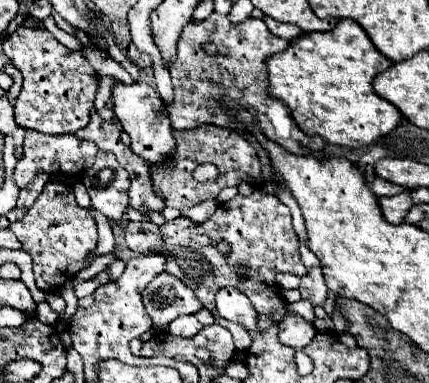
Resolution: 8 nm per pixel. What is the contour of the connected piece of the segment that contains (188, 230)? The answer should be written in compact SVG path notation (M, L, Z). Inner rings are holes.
M254 191L250 197L236 195L234 199L220 203L216 213L204 223L194 223L188 217L178 217L174 221L166 221L160 231L164 239L164 251L160 253L166 259L166 273L176 275L184 285L192 287L196 297L200 297L200 303L212 311L216 323L224 325L232 333L236 349L248 351L250 335L242 325L224 321L216 313L214 295L226 285L244 291L244 295L250 299L250 303L258 311L260 331L266 331L272 323L280 323L290 313L296 313L302 319L308 319L308 323L314 323L314 305L308 301L286 303L280 295L280 285L276 283L278 273L306 273L300 261L300 243L292 229L290 209L276 195L264 195L262 191ZM218 241L230 243L232 251L228 255L220 255L216 249Z

